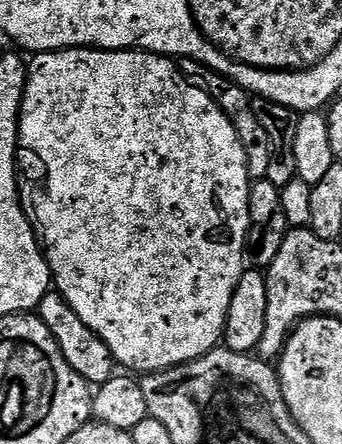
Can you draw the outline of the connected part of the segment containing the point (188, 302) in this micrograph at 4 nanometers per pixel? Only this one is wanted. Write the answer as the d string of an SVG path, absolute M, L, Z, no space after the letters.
M70 47L63 51L41 51L33 63L27 64L28 80L20 106L18 167L28 171L28 187L32 190L30 215L42 240L42 250L52 270L55 290L70 301L70 309L102 337L113 359L129 372L165 371L194 361L213 351L223 340L226 317L234 289L244 276L244 246L250 243L252 218L248 208L250 180L246 169L246 149L238 141L234 125L218 109L216 102L195 83L180 74L171 58L153 55L151 51L101 51L90 47Z

